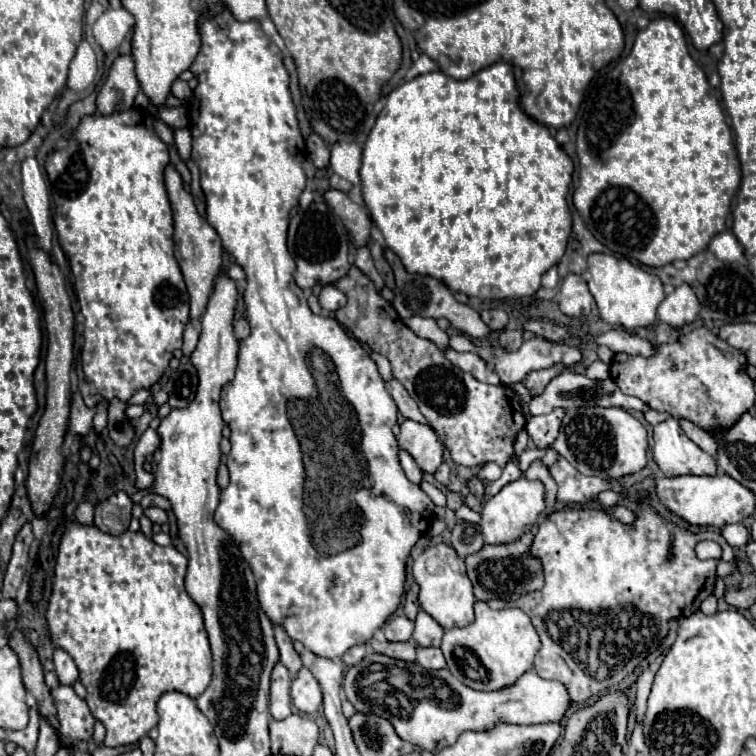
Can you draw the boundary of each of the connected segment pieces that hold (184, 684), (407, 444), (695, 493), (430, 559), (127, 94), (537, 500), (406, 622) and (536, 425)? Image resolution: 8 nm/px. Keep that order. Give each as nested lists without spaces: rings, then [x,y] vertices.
[[[73,522],[73,524],[67,526],[65,534],[61,536],[57,564],[55,564],[55,576],[53,576],[53,588],[51,588],[45,618],[47,618],[47,626],[49,626],[49,636],[51,636],[51,642],[55,644],[55,648],[65,650],[75,660],[75,664],[79,668],[79,680],[87,688],[87,698],[85,700],[87,700],[89,712],[107,730],[105,746],[135,744],[143,736],[147,736],[147,732],[158,723],[156,705],[161,694],[177,690],[177,692],[183,692],[191,698],[197,698],[211,682],[211,662],[213,662],[213,658],[211,658],[211,650],[209,650],[209,640],[207,640],[207,632],[205,632],[205,626],[203,626],[201,608],[191,600],[191,596],[185,590],[185,584],[183,584],[185,572],[187,572],[187,558],[181,552],[177,552],[173,546],[155,544],[143,532],[127,530],[119,536],[111,536],[111,534],[105,534],[105,532],[99,532],[99,528],[95,528],[95,526],[85,526],[85,524]]]
[[[405,420],[401,424],[399,446],[407,450],[413,456],[413,460],[419,464],[419,468],[427,474],[433,474],[443,462],[443,446],[431,426]]]
[[[723,472],[715,476],[661,476],[655,480],[655,490],[659,502],[691,526],[723,528],[725,524],[743,522],[755,510],[755,494]]]
[[[435,544],[425,548],[413,564],[413,576],[419,584],[419,606],[425,610],[441,628],[449,630],[455,626],[467,626],[473,622],[473,584],[465,572],[465,562],[457,556],[453,546]]]
[[[117,56],[107,74],[105,84],[97,94],[97,110],[101,114],[111,114],[115,110],[127,110],[134,106],[139,92],[139,82],[135,76],[135,62],[131,56]]]
[[[519,478],[507,486],[501,488],[499,494],[495,494],[491,500],[487,500],[483,504],[483,510],[481,510],[481,534],[483,534],[483,540],[485,544],[507,544],[507,542],[515,542],[521,538],[521,534],[529,532],[539,516],[543,514],[545,510],[545,498],[543,498],[543,484],[539,480],[531,482],[527,478]]]
[[[407,616],[391,618],[385,622],[383,632],[389,642],[409,642],[413,634],[413,622]]]
[[[555,408],[549,414],[541,414],[541,416],[533,416],[527,424],[527,434],[533,440],[533,444],[537,448],[549,448],[557,434],[559,434],[559,424],[563,418],[563,410]]]

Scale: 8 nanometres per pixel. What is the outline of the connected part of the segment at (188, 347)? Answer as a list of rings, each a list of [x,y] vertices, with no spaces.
[[[189,322],[187,328],[185,328],[185,334],[183,334],[183,346],[181,346],[181,352],[183,352],[185,356],[189,356],[189,354],[195,350],[197,338],[199,338],[199,332],[197,332],[195,326]]]

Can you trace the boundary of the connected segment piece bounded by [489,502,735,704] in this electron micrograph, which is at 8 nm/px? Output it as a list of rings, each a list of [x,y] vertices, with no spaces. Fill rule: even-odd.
[[[643,502],[633,526],[613,520],[605,510],[559,510],[539,524],[531,546],[531,554],[543,562],[545,586],[537,592],[521,596],[515,602],[491,600],[489,606],[519,608],[531,618],[543,644],[533,664],[535,672],[541,678],[559,680],[567,688],[571,704],[579,704],[591,696],[597,696],[599,692],[609,690],[611,686],[617,686],[621,680],[633,674],[637,664],[661,646],[661,640],[669,630],[669,620],[677,616],[689,616],[697,608],[697,596],[701,592],[709,594],[713,590],[717,560],[699,560],[695,556],[695,544],[701,540],[715,540],[723,548],[723,560],[731,562],[735,558],[733,548],[721,534],[711,530],[693,534],[673,526],[657,516],[647,502]],[[671,534],[673,558],[667,560]]]

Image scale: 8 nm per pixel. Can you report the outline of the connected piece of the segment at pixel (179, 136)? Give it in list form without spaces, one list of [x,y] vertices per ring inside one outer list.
[[[187,128],[183,130],[175,130],[175,144],[177,144],[177,150],[179,150],[179,156],[183,160],[187,160],[191,156],[191,134]]]

